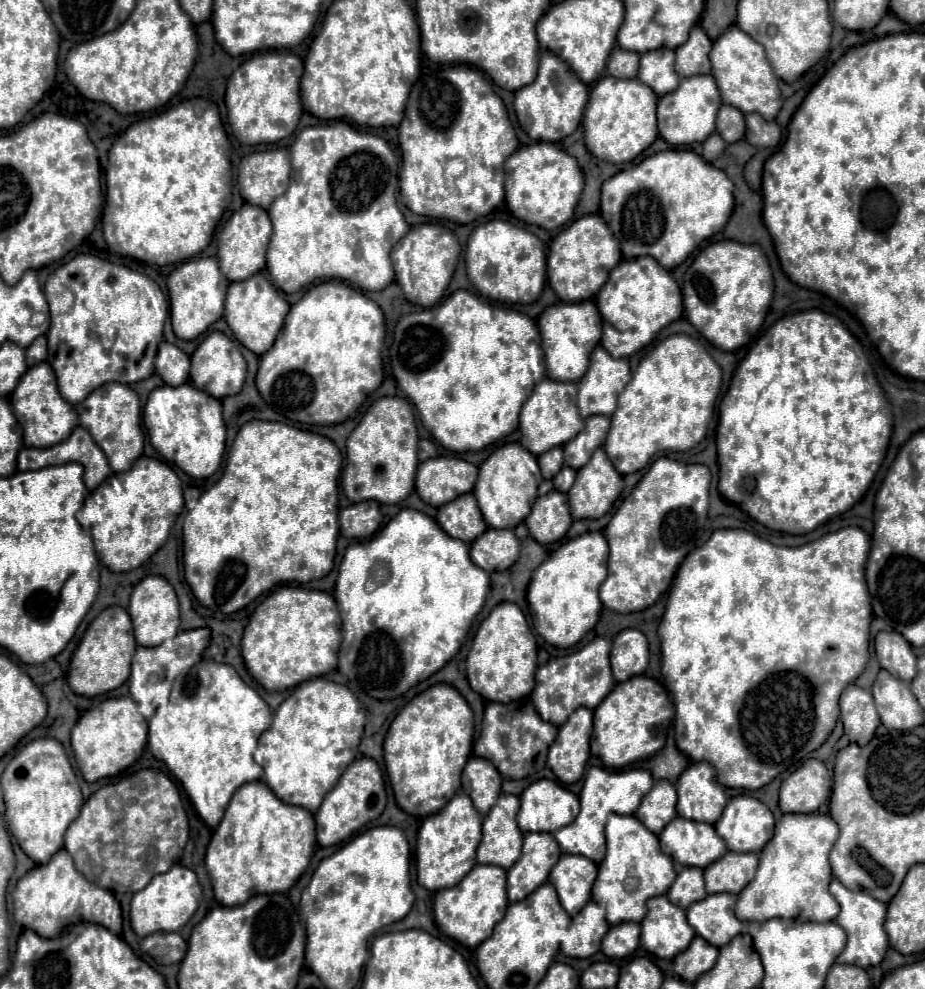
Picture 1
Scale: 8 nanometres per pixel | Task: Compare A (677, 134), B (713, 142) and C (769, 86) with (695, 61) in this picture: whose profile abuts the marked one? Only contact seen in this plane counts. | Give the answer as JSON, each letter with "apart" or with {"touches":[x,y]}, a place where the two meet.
{"A":{"touches":[695,74]},"B":"apart","C":{"touches":[709,58]}}

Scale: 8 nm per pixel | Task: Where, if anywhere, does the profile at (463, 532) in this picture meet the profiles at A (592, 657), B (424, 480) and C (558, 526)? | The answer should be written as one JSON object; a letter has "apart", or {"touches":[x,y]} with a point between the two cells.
{"A":"apart","B":{"touches":[455,498]},"C":"apart"}

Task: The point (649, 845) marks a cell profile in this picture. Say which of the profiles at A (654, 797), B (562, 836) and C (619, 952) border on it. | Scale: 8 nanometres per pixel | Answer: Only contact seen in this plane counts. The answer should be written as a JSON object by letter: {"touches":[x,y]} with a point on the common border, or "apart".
{"A":{"touches":[645,825]},"B":{"touches":[604,831]},"C":{"touches":[625,922]}}

